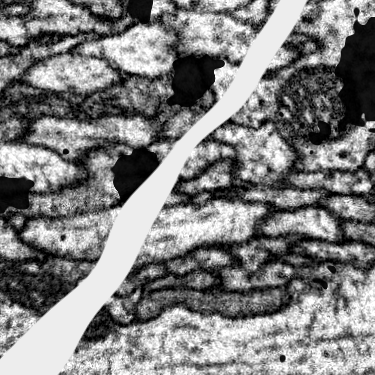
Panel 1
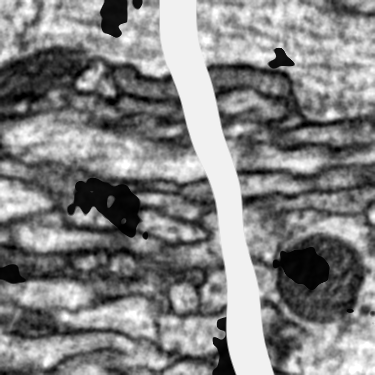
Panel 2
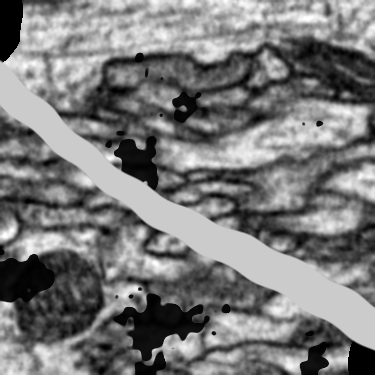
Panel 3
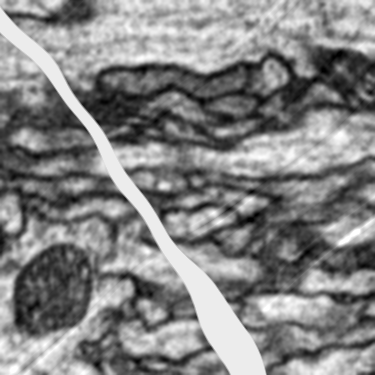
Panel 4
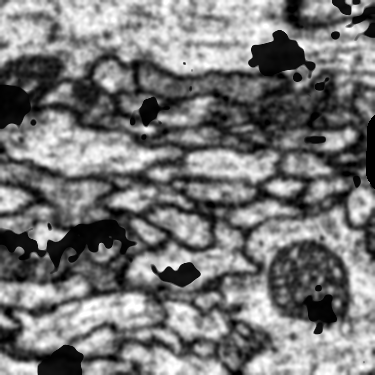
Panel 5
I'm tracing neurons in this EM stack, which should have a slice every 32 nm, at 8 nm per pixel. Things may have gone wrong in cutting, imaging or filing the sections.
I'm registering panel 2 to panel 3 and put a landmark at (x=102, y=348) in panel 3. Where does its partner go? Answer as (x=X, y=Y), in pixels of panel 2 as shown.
(x=278, y=332)

